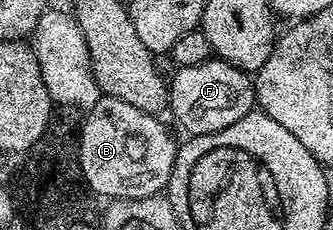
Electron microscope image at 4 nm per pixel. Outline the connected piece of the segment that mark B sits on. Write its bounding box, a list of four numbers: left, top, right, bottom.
[83,95,178,199]

